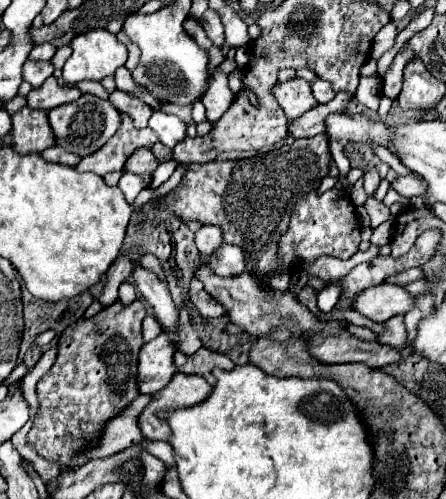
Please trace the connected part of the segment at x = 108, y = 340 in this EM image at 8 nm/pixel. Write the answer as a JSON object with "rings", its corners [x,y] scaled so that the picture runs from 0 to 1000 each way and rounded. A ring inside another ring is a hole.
{"rings":[[[260,601],[247,617],[220,625],[206,637],[179,637],[157,649],[130,677],[130,717],[121,733],[94,754],[90,770],[81,770],[85,786],[85,826],[76,834],[76,850],[63,866],[63,890],[108,926],[152,930],[166,914],[188,906],[193,894],[211,894],[229,870],[233,850],[269,830],[305,794],[305,737],[309,737],[309,705],[318,685],[318,641],[327,633],[318,601],[300,601],[296,609],[274,609]]]}

